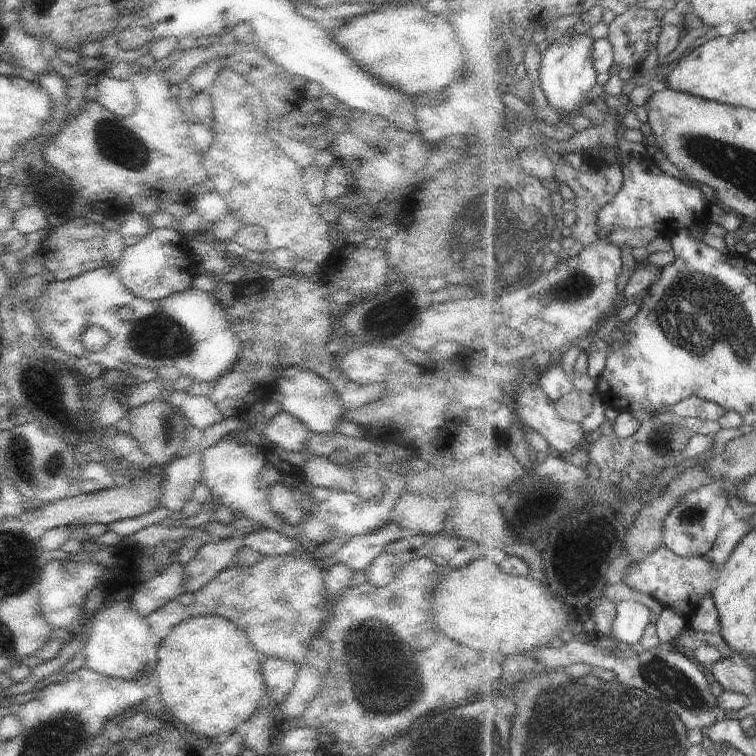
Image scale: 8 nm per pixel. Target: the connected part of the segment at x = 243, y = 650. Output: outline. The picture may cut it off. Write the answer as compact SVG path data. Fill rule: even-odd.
M215 615L184 620L161 642L157 658L155 674L160 679L160 693L156 704L171 712L186 729L199 738L216 739L232 735L262 705L266 686L261 655L250 643L248 636L230 620Z

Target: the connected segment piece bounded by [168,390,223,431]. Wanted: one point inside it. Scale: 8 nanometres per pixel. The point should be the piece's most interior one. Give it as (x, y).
(201, 412)

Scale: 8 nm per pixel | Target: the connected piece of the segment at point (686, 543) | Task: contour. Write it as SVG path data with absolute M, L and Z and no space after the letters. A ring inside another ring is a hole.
M716 480L684 496L666 520L663 531L665 547L680 557L709 556L717 547L717 539L724 530L722 518L726 516L726 510L730 507L734 490L735 485L729 481Z

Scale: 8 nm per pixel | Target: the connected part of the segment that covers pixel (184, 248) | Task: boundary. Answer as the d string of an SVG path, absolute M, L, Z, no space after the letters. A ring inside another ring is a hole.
M161 227L152 230L137 244L127 246L117 267L122 284L135 296L148 301L162 301L193 286L194 260L182 233Z

